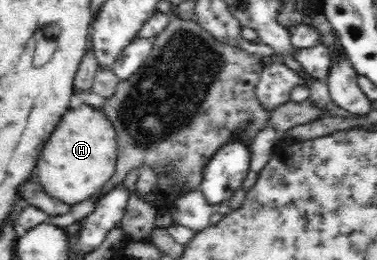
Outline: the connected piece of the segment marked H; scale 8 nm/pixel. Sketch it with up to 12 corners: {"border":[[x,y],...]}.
{"border":[[103,110],[63,115],[37,159],[51,197],[89,199],[115,173]]}

